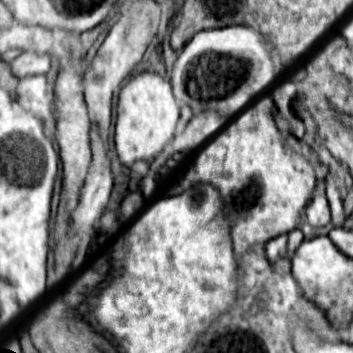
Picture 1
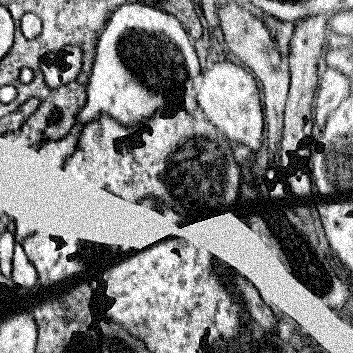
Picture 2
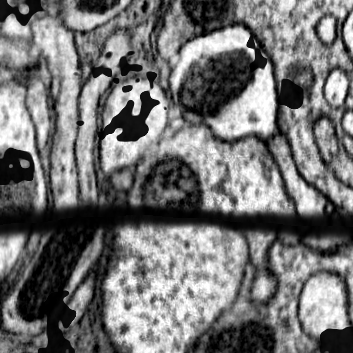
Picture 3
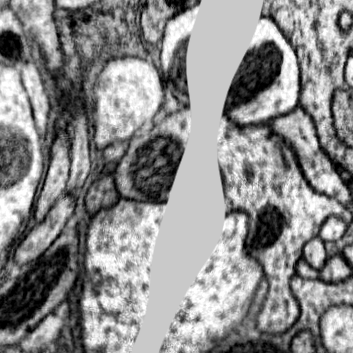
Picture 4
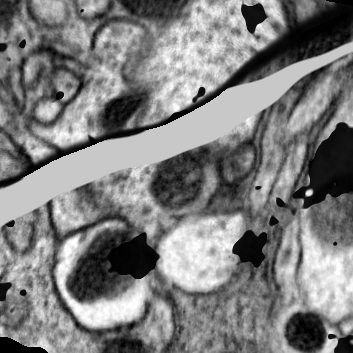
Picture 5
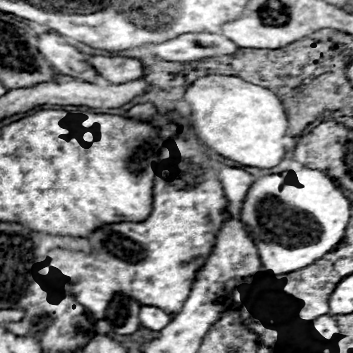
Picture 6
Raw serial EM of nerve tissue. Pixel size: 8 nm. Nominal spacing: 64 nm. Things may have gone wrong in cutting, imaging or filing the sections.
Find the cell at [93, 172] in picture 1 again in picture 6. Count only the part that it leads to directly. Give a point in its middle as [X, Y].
[63, 59]

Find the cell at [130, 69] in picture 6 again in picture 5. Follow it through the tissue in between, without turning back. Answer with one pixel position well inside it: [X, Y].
[295, 158]

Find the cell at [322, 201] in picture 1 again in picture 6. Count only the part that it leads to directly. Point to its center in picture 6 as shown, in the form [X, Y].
[154, 319]

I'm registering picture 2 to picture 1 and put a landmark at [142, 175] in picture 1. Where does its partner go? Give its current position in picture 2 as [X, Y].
[239, 161]

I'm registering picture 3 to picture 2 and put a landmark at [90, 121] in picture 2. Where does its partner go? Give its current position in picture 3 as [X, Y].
[271, 144]

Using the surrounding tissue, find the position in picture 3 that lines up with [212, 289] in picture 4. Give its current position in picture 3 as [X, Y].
[196, 264]

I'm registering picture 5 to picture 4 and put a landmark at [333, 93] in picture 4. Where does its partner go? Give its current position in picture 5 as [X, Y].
[27, 244]

